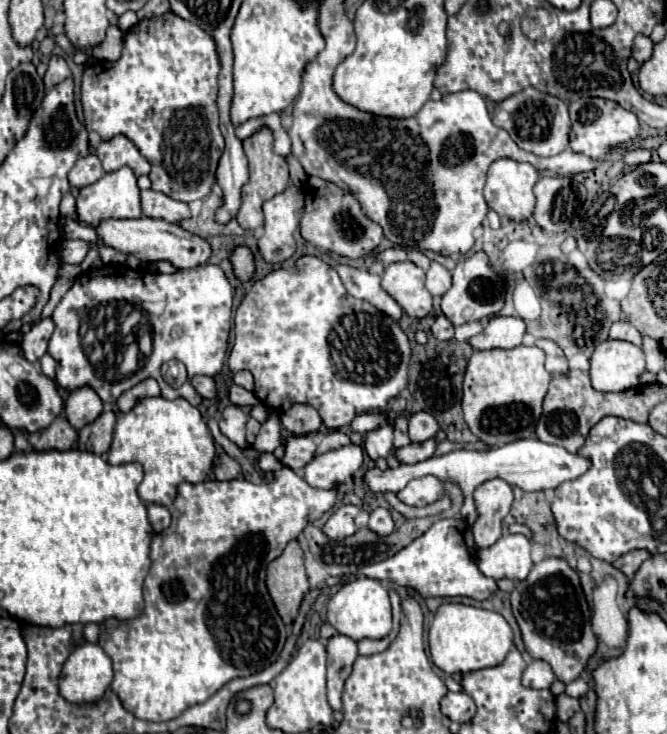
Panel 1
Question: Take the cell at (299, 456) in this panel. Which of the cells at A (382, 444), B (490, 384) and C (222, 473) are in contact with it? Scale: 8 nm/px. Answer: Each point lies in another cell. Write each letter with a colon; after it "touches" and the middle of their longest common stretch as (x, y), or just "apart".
A: apart
B: apart
C: apart

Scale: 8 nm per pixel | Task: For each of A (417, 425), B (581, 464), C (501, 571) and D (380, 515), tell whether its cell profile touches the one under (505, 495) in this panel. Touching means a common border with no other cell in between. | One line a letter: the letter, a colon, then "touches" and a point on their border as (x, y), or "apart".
A: apart
B: touches (480, 485)
C: touches (491, 544)
D: apart

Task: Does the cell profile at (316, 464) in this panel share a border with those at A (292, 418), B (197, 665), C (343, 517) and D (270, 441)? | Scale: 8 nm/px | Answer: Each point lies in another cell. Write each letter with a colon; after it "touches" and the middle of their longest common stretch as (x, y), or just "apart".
A: apart
B: touches (321, 488)
C: apart
D: apart

